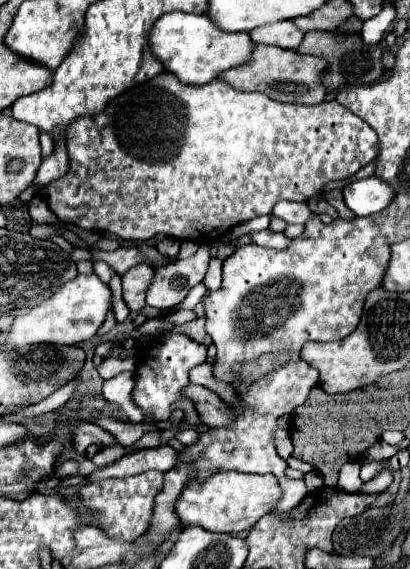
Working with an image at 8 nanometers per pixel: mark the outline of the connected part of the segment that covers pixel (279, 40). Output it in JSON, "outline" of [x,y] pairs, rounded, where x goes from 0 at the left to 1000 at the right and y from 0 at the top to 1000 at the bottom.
{"outline":[[[710,35],[705,39],[676,39],[666,46],[637,46],[612,56],[612,70],[622,77],[666,77],[685,84],[724,84],[739,70],[744,56],[729,53]]]}

